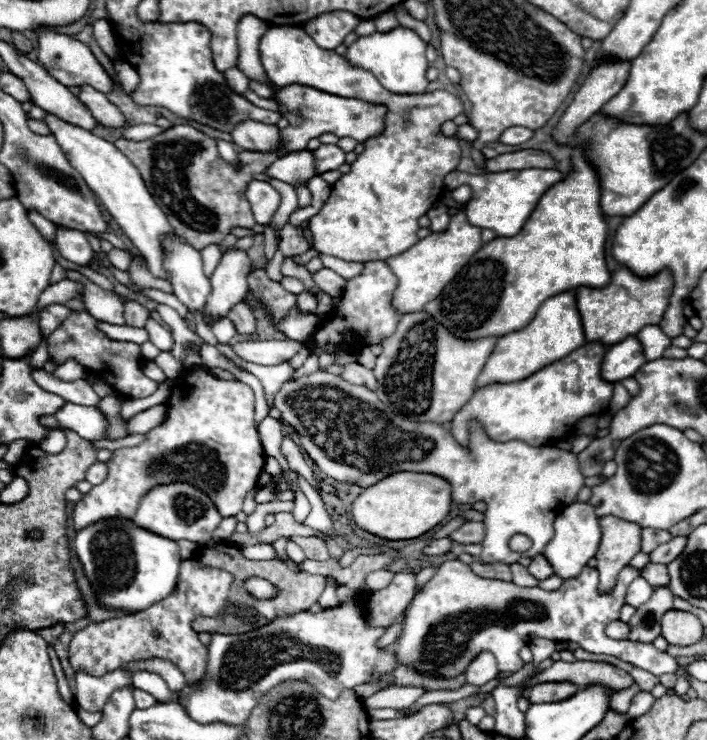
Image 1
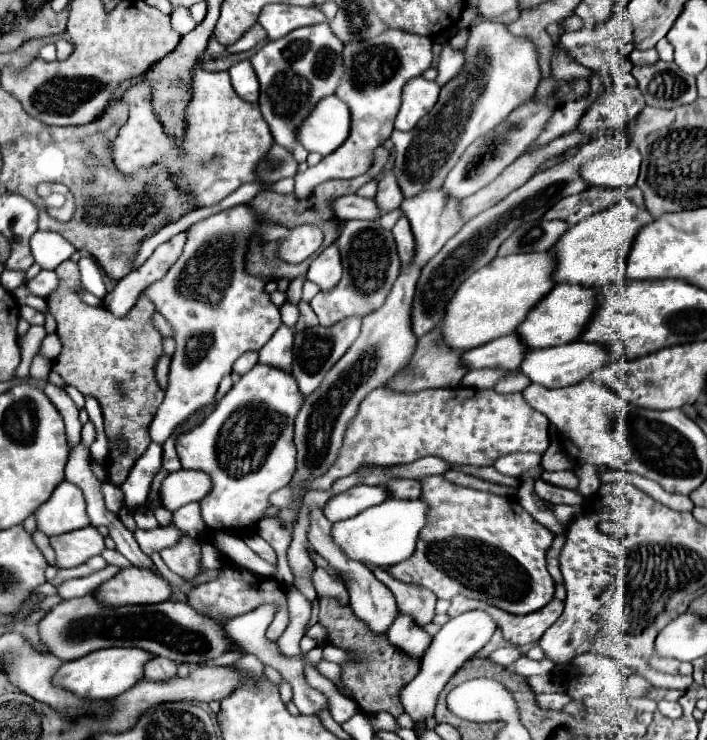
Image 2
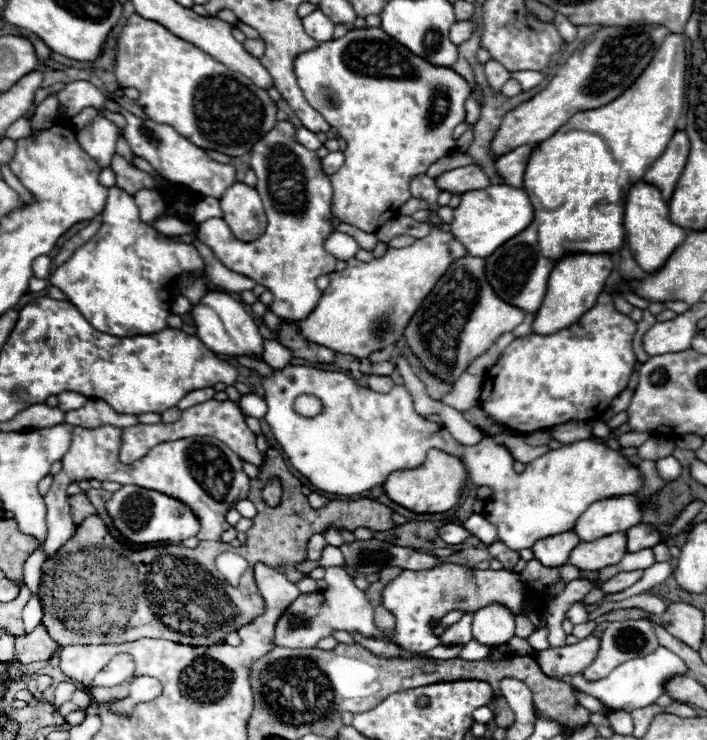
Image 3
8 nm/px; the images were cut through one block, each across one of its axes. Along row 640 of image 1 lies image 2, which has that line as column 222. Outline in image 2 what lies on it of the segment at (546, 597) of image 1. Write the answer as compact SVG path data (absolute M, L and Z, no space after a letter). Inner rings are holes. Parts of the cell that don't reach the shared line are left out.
M256 364L222 396L202 424L178 438L176 450L182 468L202 470L212 478L212 492L200 502L202 518L210 530L242 530L246 526L254 526L264 518L264 512L270 506L268 496L290 482L296 466L292 428L296 412L300 410L300 402L304 402L304 394L300 392L290 370ZM226 564L222 568L222 574L216 580L194 586L188 592L188 604L196 612L202 612L202 616L212 618L212 620L228 620L232 616L252 612L254 608L258 608L262 604L276 604L278 610L274 614L274 622L266 630L266 638L272 640L272 642L276 642L282 636L282 632L286 630L286 626L288 626L288 604L286 604L286 594L282 592L280 584L274 578L248 572L244 568L238 568L236 564Z

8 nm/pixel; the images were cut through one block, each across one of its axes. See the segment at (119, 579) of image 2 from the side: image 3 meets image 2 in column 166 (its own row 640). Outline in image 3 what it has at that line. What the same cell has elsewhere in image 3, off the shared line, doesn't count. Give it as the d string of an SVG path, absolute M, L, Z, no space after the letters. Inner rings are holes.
M588 636L578 644L542 650L536 654L536 662L540 662L544 674L562 680L568 674L570 676L582 674L582 670L586 670L588 664L594 662L598 650L600 650L600 638Z

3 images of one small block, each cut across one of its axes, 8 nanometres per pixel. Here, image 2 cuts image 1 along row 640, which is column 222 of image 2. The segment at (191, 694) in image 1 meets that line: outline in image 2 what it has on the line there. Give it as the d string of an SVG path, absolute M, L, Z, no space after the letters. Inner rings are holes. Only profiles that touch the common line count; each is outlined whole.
M250 204L222 210L188 230L182 256L162 280L144 290L156 310L176 330L176 352L172 356L168 390L150 424L152 442L164 444L176 426L194 412L214 404L218 384L232 370L232 364L244 352L260 350L282 326L280 310L264 290L272 278L254 276L244 270L248 244L254 238L264 244L274 242L282 232L284 226L260 220Z

